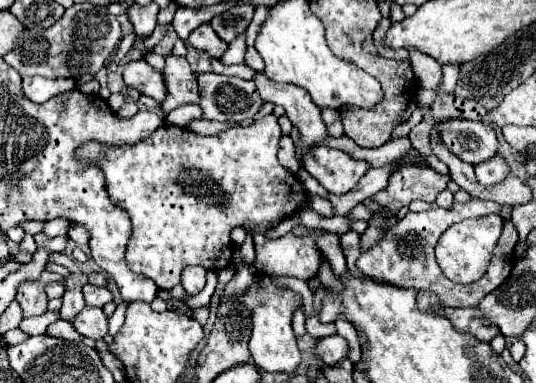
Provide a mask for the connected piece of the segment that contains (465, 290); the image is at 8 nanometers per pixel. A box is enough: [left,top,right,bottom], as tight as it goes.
[357,199,517,307]

